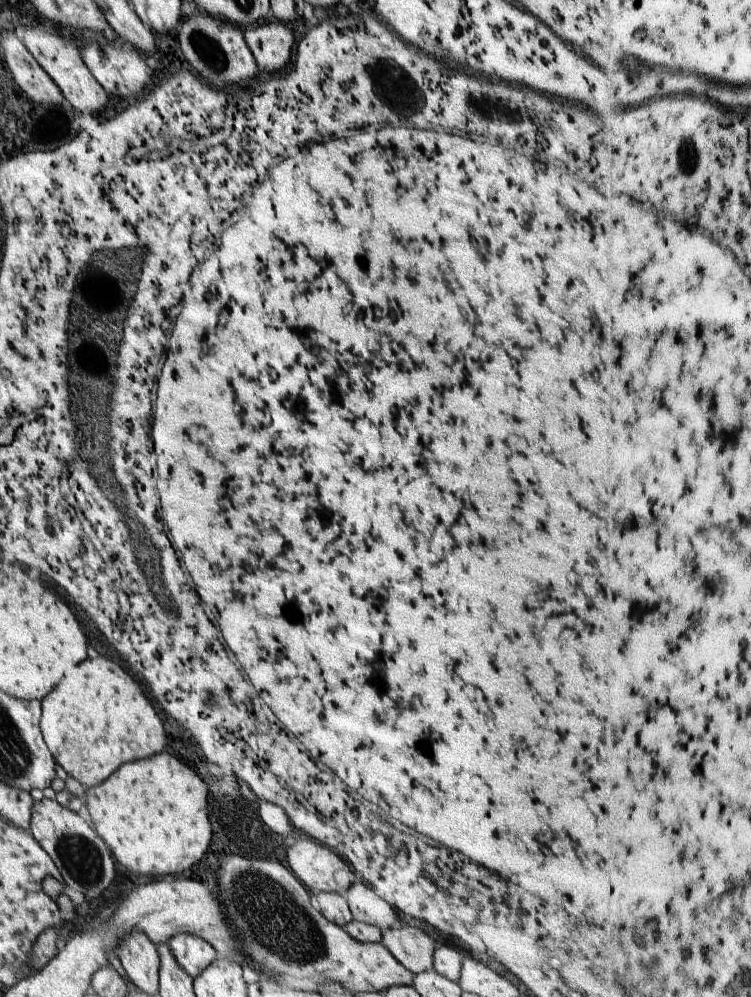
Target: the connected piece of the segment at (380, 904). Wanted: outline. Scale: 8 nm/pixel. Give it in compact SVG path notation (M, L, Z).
M357 880L344 895L354 919L377 926L381 931L397 925L392 906L384 902L382 896L378 896L377 891L364 880Z

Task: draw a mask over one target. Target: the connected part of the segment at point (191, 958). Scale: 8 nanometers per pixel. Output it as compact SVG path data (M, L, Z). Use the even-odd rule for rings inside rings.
M176 934L168 940L168 944L180 968L193 979L218 958L216 949L211 944L192 934Z

